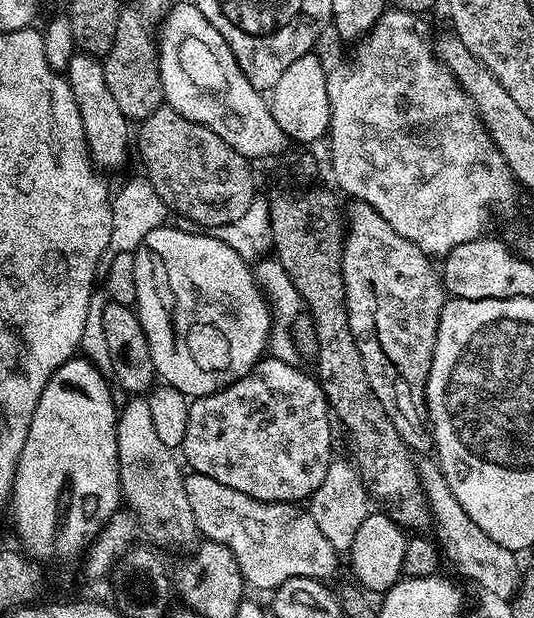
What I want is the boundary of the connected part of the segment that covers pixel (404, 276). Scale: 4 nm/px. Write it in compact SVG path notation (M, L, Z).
M351 201L348 204L345 207L345 234L343 237L343 284L345 285L349 329L353 333L353 341L357 345L357 349L361 353L361 361L365 365L365 377L369 377L369 385L373 389L377 401L381 401L389 421L393 421L397 433L401 433L405 445L412 453L427 453L432 450L433 444L431 441L431 428L425 422L427 414L425 389L429 377L429 365L433 361L433 345L437 341L437 325L445 302L445 288L441 282L441 275L436 264L435 267L431 264L434 263L432 256L426 255L421 249L417 249L417 245L413 245L413 241L401 237L401 233L397 233L397 229L393 229L393 225L389 225L389 221L385 221L385 217L381 217L381 213L377 213L377 209L373 209L368 203L358 201Z

